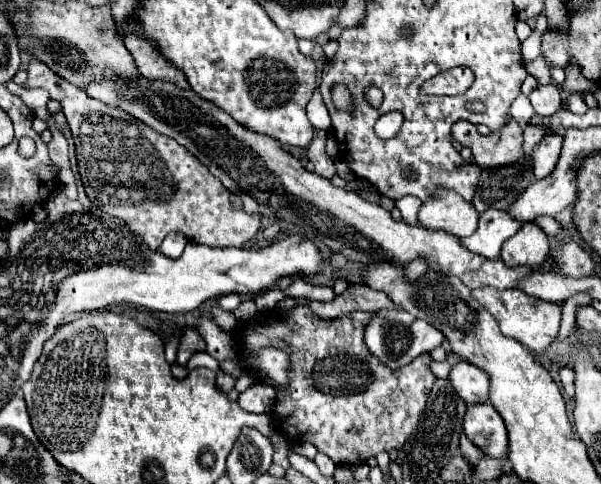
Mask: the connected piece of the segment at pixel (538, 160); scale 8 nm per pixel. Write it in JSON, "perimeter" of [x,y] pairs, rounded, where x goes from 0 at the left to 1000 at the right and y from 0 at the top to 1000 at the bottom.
{"perimeter":[[[915,279],[889,308],[889,362],[892,370],[905,370],[922,353],[928,337],[928,316],[935,312],[935,283]]]}

